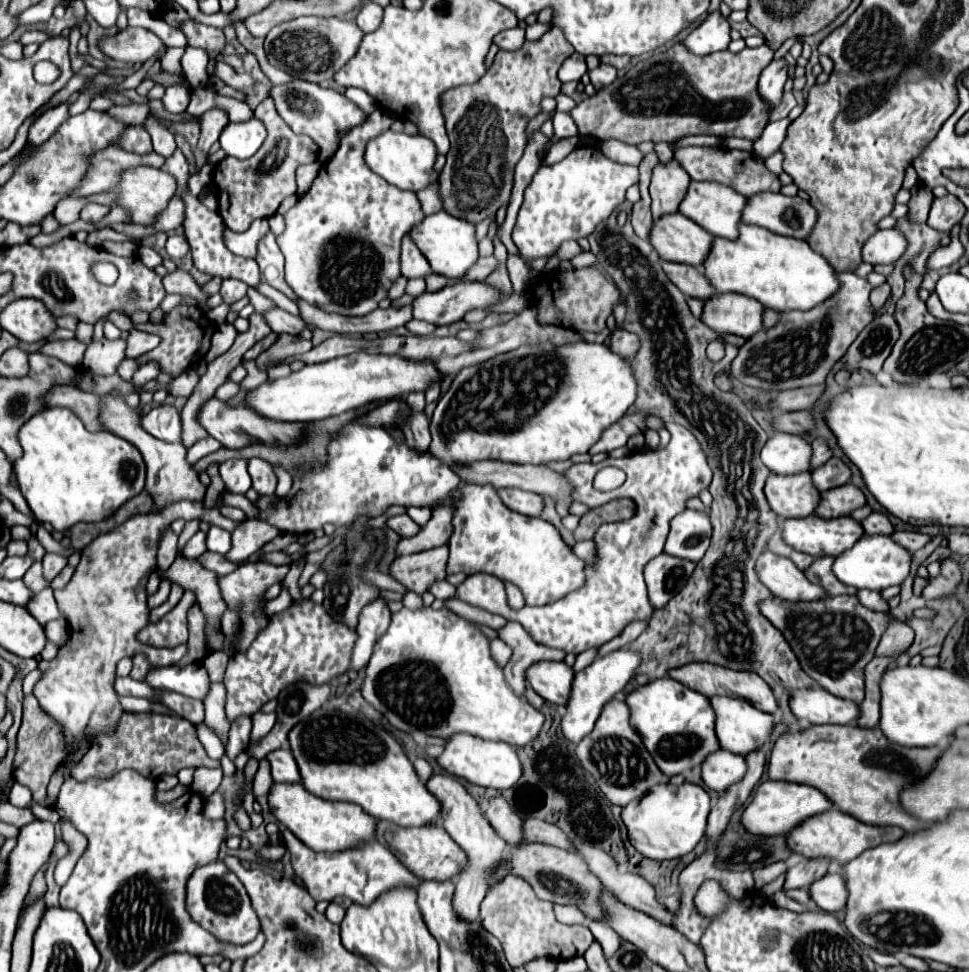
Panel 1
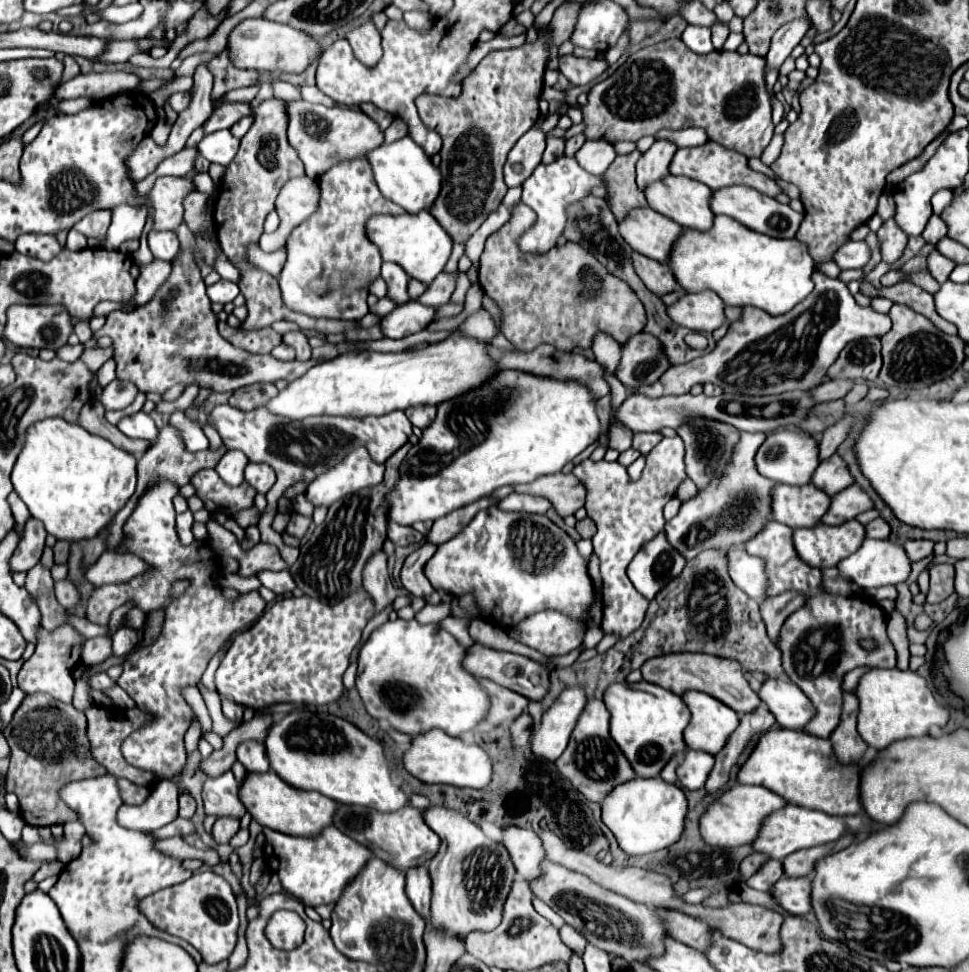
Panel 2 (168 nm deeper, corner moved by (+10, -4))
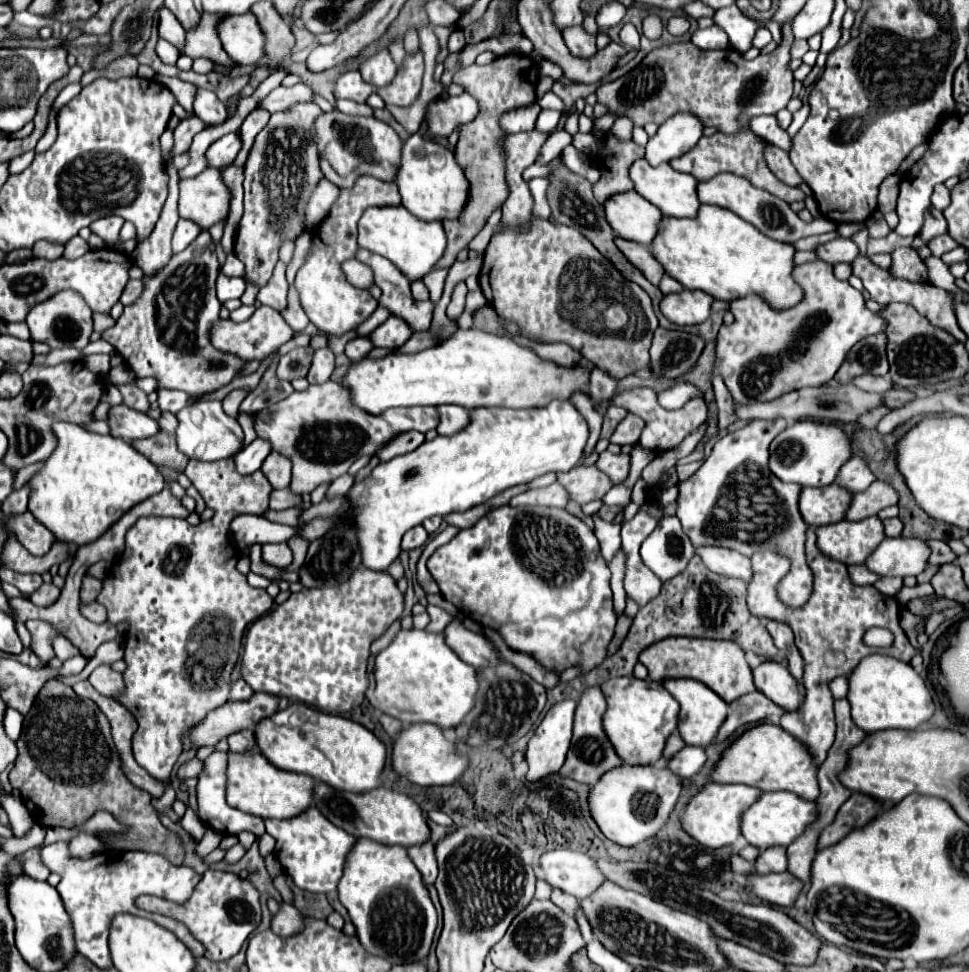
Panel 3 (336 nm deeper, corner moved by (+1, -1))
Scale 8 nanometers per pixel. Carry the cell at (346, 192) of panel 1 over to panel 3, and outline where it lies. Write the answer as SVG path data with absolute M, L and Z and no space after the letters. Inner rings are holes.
M359 177L355 187L341 189L339 199L335 201L327 219L313 231L313 247L295 277L295 289L299 291L301 305L309 317L309 321L323 333L323 335L345 335L357 329L369 315L377 309L377 301L369 295L367 289L353 287L343 271L341 263L351 259L357 253L357 221L361 219L363 211L371 205L399 205L401 195L395 183L377 181L375 177Z

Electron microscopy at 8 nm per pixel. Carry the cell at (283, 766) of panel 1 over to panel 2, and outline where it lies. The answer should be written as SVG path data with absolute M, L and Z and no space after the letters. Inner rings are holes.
M246 742L238 746L238 762L246 766L248 772L270 772L270 760L266 756L264 744L258 742Z

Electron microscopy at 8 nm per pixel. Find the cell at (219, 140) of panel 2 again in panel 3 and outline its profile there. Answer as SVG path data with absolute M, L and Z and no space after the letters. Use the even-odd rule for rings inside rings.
M237 133L223 135L215 143L211 143L209 149L205 151L207 167L217 167L217 169L229 167L235 161L239 149L241 149L241 139L239 139Z

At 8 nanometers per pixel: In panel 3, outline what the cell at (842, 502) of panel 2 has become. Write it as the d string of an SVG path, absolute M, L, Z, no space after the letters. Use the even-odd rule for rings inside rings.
M873 481L867 491L853 495L853 503L845 519L859 521L865 517L873 517L881 509L889 505L897 505L897 501L899 501L899 493L891 485L887 485L885 481Z

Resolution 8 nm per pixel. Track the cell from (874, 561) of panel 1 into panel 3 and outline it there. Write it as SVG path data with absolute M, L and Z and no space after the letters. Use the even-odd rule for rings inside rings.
M919 537L885 539L865 561L869 569L881 577L907 577L919 575L927 567L931 547Z

